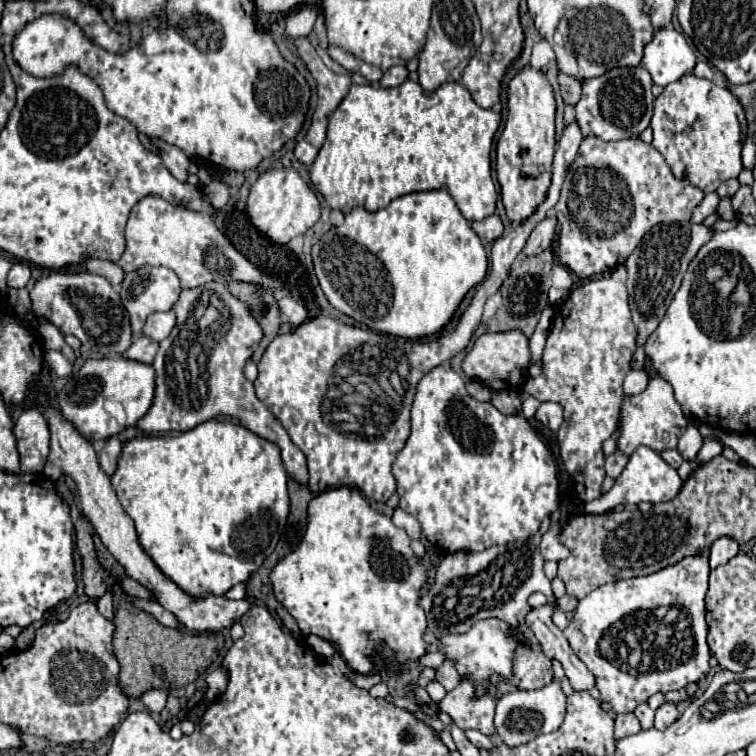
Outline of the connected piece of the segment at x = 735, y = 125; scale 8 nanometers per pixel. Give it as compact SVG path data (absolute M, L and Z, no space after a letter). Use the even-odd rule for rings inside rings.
M686 74L654 100L650 128L654 132L652 146L664 156L672 174L678 180L688 180L702 192L714 192L722 182L738 178L742 170L742 106L728 88L716 86L710 80Z

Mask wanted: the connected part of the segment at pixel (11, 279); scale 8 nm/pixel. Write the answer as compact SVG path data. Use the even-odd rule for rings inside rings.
M14 264L8 272L8 286L10 288L24 288L30 282L30 268L24 264Z

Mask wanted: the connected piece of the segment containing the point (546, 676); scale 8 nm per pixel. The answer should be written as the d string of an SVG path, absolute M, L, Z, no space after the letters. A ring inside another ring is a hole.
M518 646L514 676L520 690L542 688L552 682L552 662L536 646Z

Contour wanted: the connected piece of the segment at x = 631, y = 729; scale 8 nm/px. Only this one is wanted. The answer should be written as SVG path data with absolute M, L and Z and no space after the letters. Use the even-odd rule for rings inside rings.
M630 712L630 714L618 714L616 716L616 732L614 736L620 740L620 738L626 738L626 736L632 736L632 734L638 734L642 728L640 728L640 722L638 718Z

